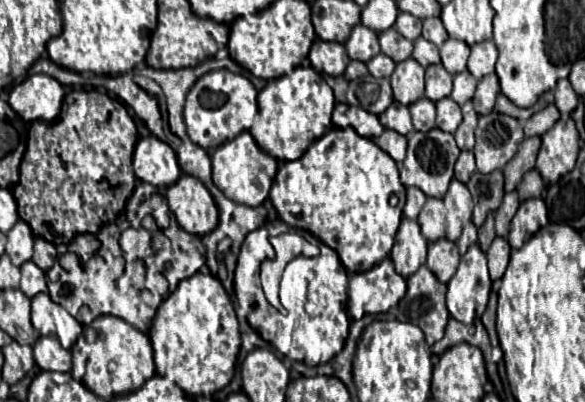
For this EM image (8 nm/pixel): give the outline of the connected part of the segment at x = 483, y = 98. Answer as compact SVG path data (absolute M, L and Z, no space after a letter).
M496 73L486 75L486 77L478 83L476 95L474 95L474 99L472 99L476 113L478 113L478 115L488 115L488 113L494 109L494 103L496 103L498 93L500 93L500 85L498 85Z

